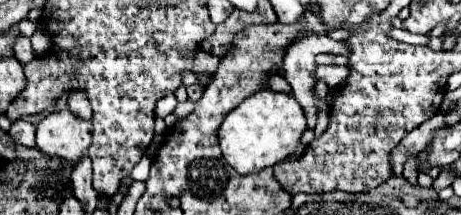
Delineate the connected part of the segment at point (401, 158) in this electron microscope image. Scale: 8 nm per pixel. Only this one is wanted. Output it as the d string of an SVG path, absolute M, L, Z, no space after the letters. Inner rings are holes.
M438 112L422 125L409 132L402 139L397 149L393 149L391 152L393 174L400 176L407 159L415 158L420 152L423 152L431 140L433 131L443 127L444 124L445 115Z

